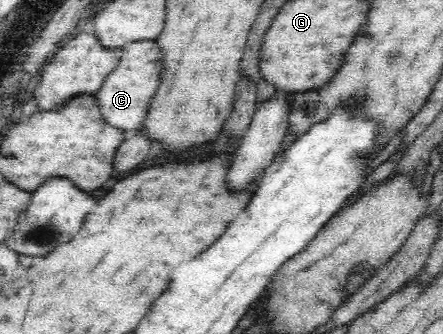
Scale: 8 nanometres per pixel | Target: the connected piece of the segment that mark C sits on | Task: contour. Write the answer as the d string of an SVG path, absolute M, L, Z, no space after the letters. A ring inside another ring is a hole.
M152 40L128 42L120 50L122 55L118 65L104 79L95 97L108 125L118 127L122 131L130 131L138 129L142 125L142 119L146 119L150 99L158 89L158 71L162 71L162 52L158 49L158 44Z

